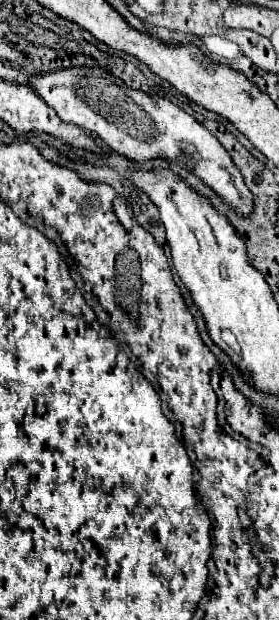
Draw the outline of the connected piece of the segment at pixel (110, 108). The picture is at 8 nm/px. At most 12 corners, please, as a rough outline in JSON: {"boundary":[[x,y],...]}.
{"boundary":[[107,70],[29,76],[63,122],[129,160],[179,160],[239,214],[227,150],[171,100]]}

